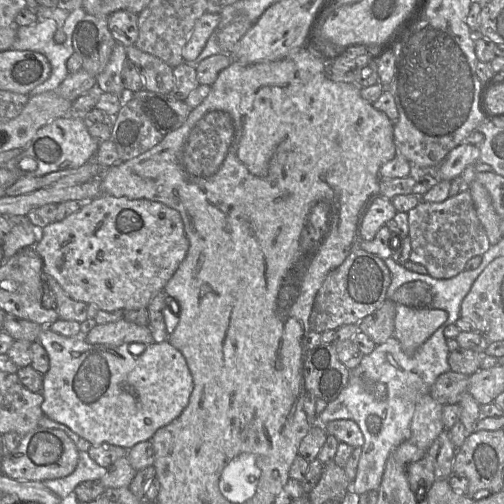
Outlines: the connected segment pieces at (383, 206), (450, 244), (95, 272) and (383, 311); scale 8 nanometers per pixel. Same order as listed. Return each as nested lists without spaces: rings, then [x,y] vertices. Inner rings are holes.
[[[377,196],[373,198],[366,207],[360,223],[359,238],[360,241],[372,240],[377,231],[386,225],[397,213],[391,199]]]
[[[468,191],[450,196],[439,203],[421,200],[407,214],[408,237],[411,242],[409,260],[423,265],[428,275],[436,279],[452,278],[465,271],[471,258],[482,256],[491,246]]]
[[[100,195],[84,202],[77,212],[62,221],[42,228],[34,249],[42,258],[47,273],[70,298],[112,312],[147,309],[185,259],[189,241],[178,211],[156,201]]]
[[[386,301],[372,314],[358,323],[358,328],[366,334],[376,345],[385,343],[394,337],[396,304]]]

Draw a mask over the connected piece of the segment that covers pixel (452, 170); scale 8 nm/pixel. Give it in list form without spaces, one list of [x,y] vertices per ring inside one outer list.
[[[460,144],[451,150],[444,161],[437,166],[434,177],[439,181],[451,181],[460,176],[467,167],[474,166],[479,156],[479,146]]]

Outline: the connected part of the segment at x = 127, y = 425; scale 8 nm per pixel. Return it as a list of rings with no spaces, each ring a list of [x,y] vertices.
[[[48,326],[42,328],[37,341],[43,346],[49,357],[49,370],[43,375],[43,389],[41,392],[44,398],[41,405],[44,416],[67,426],[81,438],[90,442],[92,446],[110,444],[129,450],[139,442],[150,440],[159,428],[166,426],[179,417],[189,403],[194,387],[192,374],[182,353],[168,341],[154,342],[148,345],[132,344],[131,346],[126,344],[90,344],[82,336],[65,337],[53,332]]]

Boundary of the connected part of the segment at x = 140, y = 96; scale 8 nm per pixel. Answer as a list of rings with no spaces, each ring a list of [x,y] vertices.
[[[141,89],[133,93],[133,98],[163,135],[181,127],[192,111],[185,101],[175,99],[171,93],[162,94]]]

